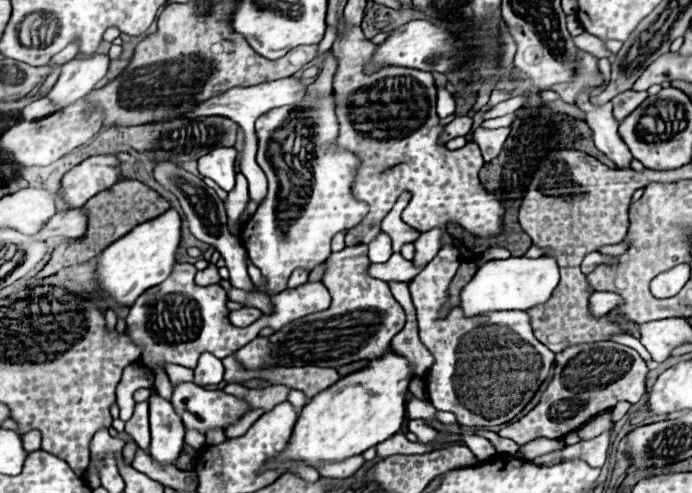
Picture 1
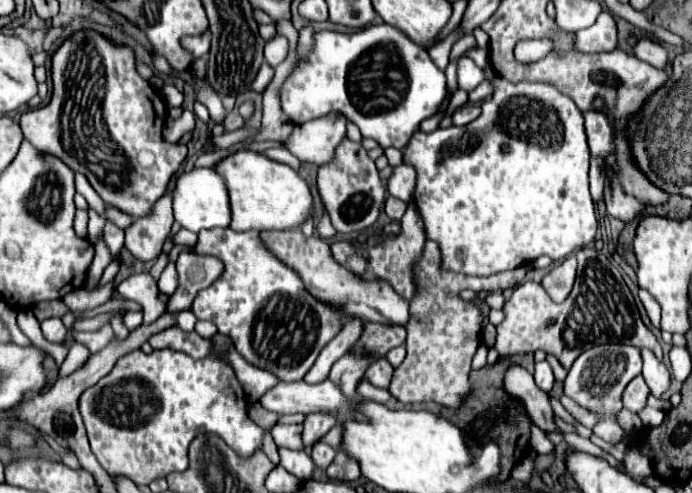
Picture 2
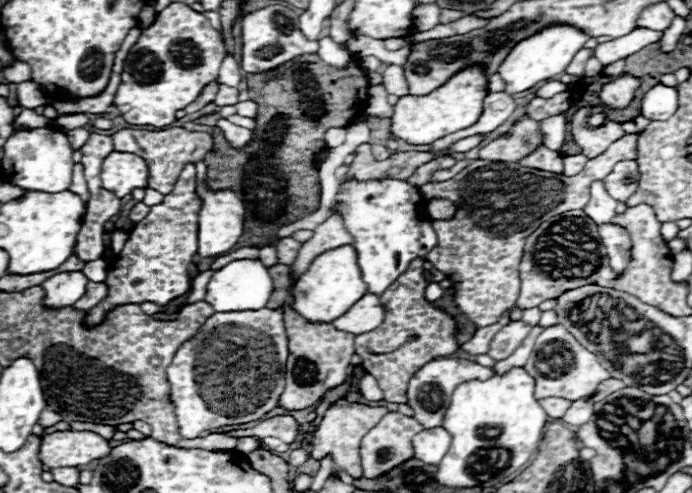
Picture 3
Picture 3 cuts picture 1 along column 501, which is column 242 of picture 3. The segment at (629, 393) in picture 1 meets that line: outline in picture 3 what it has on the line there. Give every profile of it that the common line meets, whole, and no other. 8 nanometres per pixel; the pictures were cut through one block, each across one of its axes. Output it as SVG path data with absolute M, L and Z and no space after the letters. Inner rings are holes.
M274 416L274 418L268 418L268 420L262 420L256 428L250 428L250 430L232 430L228 434L232 436L256 436L256 438L266 438L266 436L274 436L274 438L280 438L284 442L292 442L292 426L296 424L294 420L292 422L286 422L286 420L292 420L290 416Z

